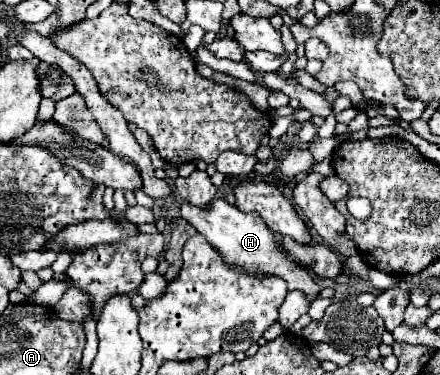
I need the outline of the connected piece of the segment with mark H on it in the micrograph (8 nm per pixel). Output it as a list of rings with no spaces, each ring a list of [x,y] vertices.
[[[214,198],[208,206],[194,206],[190,202],[180,204],[182,218],[192,224],[224,258],[226,262],[238,266],[248,274],[274,274],[288,282],[288,290],[302,290],[310,300],[320,292],[320,286],[300,268],[278,244],[278,236],[264,224],[264,220],[254,212],[242,212],[236,206],[228,204],[224,198]]]

